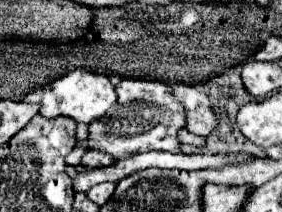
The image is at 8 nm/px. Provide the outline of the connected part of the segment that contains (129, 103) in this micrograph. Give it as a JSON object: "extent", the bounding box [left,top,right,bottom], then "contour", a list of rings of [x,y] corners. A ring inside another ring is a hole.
{"extent":[87,79,183,159],"contour":[[[123,79],[117,87],[117,103],[109,109],[109,115],[89,127],[87,149],[99,149],[115,159],[123,159],[131,153],[143,151],[179,151],[177,129],[183,127],[183,105],[173,99],[169,87],[161,81]]]}

